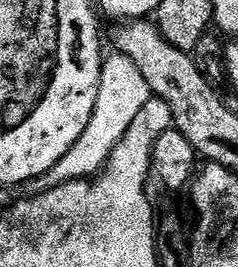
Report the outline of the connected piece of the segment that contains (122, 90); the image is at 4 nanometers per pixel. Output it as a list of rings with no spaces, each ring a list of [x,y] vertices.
[[[113,52],[102,61],[103,68],[100,74],[100,86],[97,94],[97,105],[83,134],[74,143],[72,151],[78,152],[103,152],[109,154],[114,150],[117,142],[129,130],[130,123],[137,118],[138,111],[152,99],[153,93],[149,84],[141,75],[132,61],[125,55]]]

